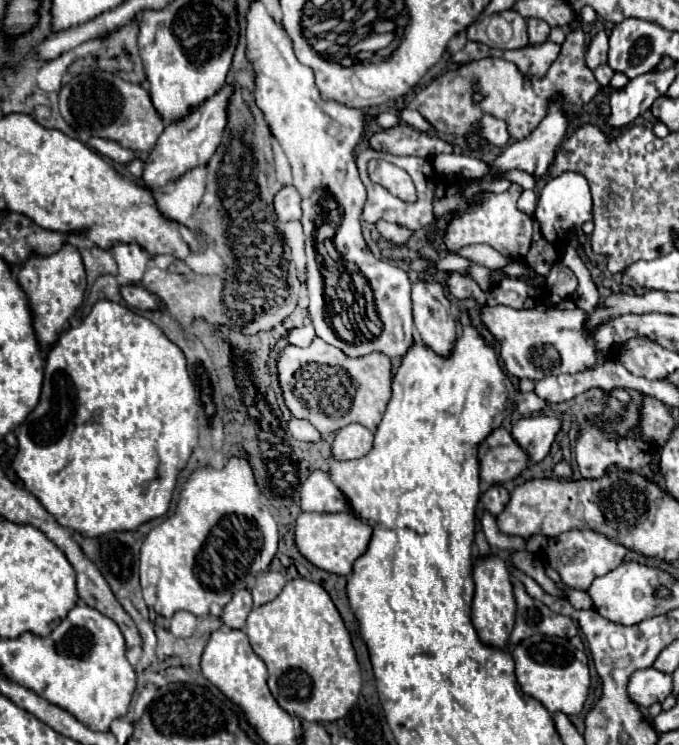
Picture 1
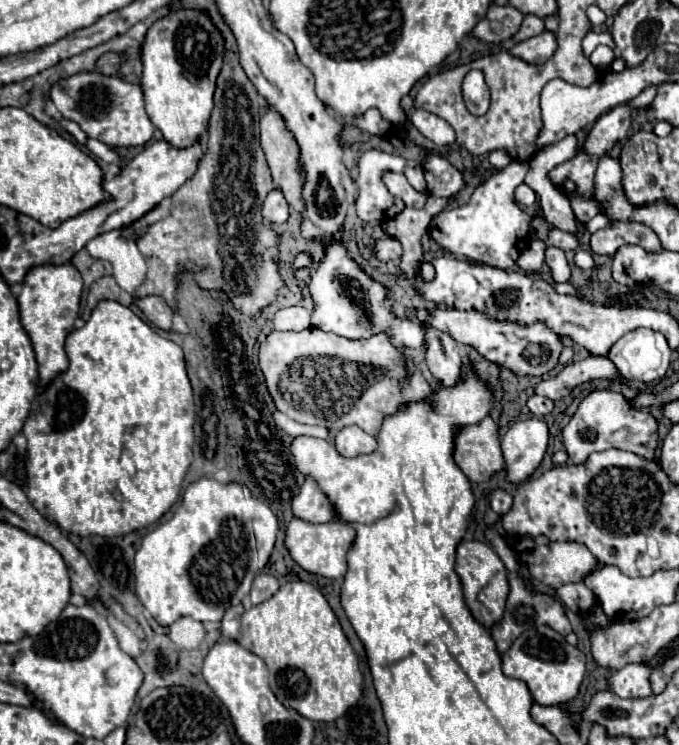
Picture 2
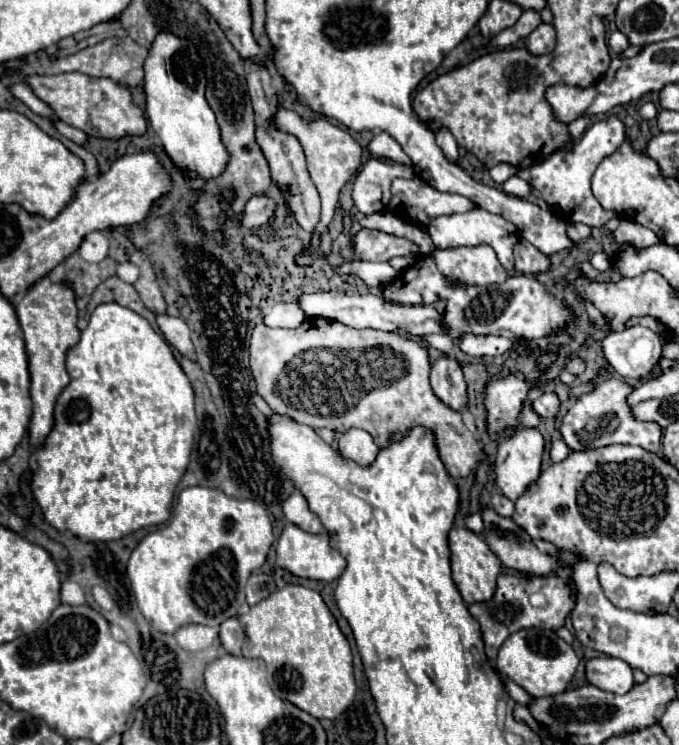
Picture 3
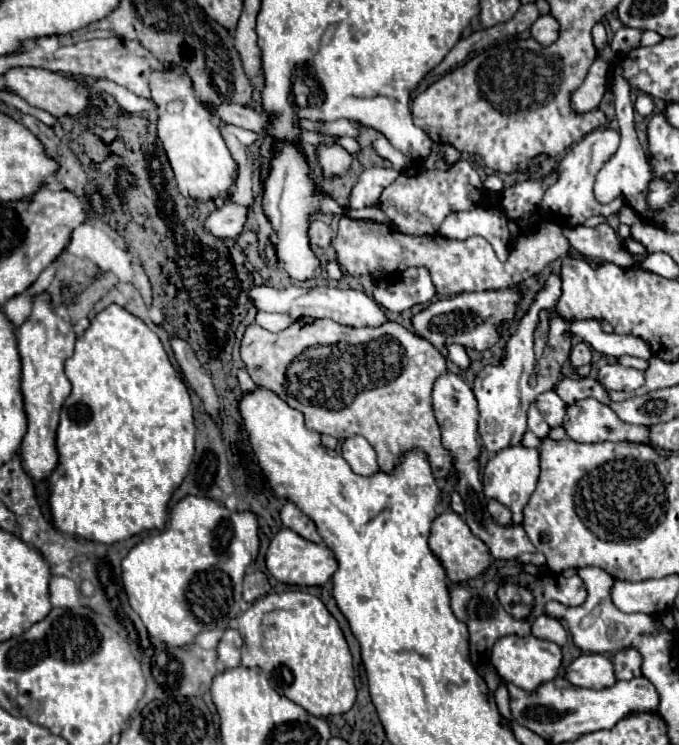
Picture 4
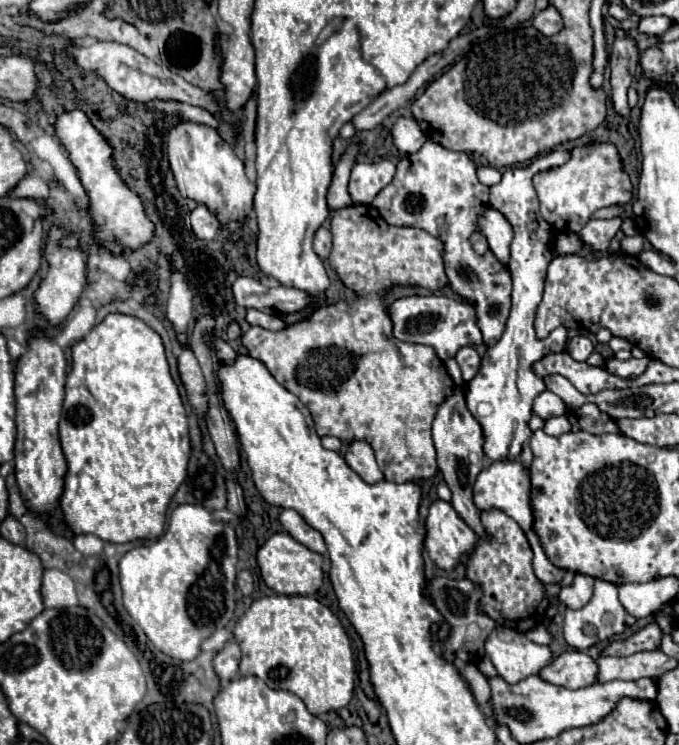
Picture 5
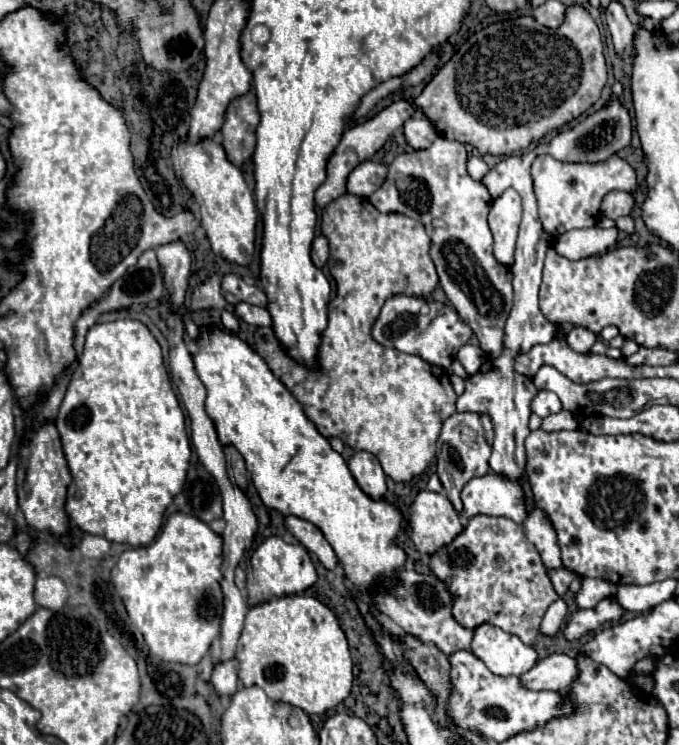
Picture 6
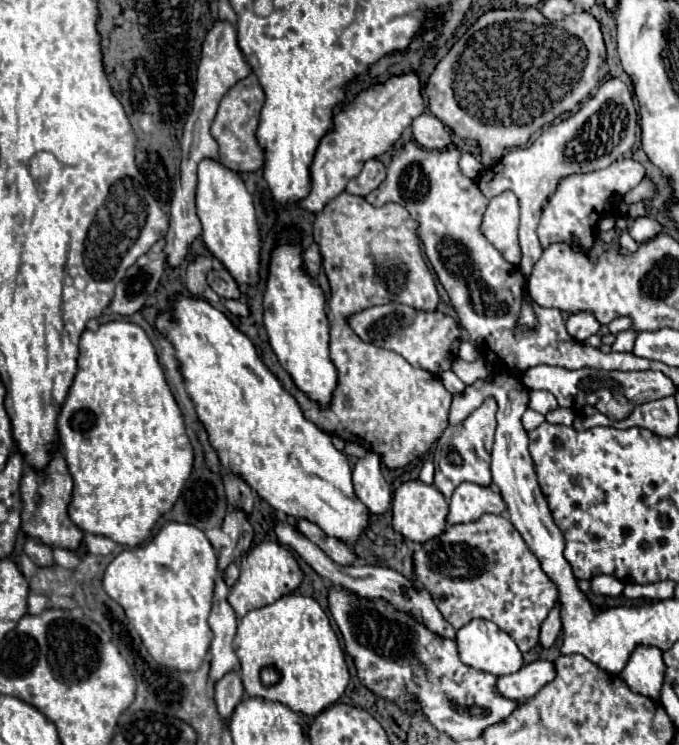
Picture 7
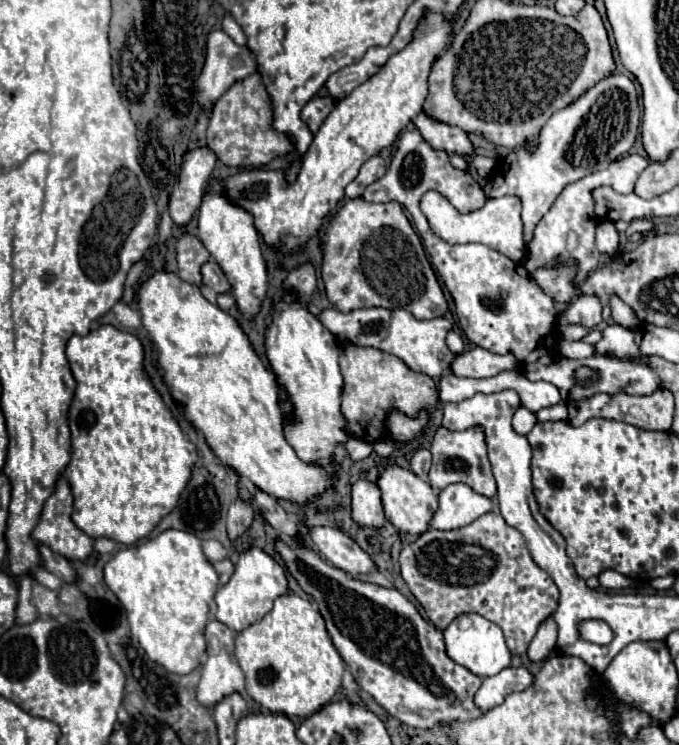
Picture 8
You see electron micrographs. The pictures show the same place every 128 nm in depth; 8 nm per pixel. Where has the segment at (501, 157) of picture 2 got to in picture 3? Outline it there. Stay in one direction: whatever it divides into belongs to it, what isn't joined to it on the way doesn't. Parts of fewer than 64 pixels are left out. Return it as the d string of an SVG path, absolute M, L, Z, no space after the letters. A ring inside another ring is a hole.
M498 164L498 166L490 168L490 176L492 176L492 180L498 182L498 184L506 182L506 180L508 180L510 176L514 176L514 174L516 174L516 168L514 168L514 166L508 166L508 164Z

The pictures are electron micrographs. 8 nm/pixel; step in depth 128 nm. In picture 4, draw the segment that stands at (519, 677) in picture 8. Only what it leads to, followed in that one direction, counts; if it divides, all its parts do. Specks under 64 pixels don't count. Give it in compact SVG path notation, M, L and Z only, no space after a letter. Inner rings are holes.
M582 654L570 662L564 674L570 684L580 688L608 688L614 684L614 668L604 654Z

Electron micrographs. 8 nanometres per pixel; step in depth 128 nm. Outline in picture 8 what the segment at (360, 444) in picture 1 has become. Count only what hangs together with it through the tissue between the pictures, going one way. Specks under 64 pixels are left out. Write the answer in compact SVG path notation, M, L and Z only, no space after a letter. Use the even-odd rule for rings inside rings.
M358 480L352 486L352 520L358 526L366 528L382 528L386 522L384 510L382 510L382 500L376 482L366 482Z

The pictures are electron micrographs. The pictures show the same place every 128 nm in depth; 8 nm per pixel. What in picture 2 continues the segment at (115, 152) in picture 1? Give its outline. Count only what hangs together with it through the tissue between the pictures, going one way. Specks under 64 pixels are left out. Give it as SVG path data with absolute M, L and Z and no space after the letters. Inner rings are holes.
M60 118L60 120L58 120L58 124L60 124L60 126L62 126L62 128L64 128L64 130L66 130L66 132L76 140L76 142L80 142L80 144L84 144L84 142L86 142L86 138L88 138L88 136L80 130L80 126L78 126L76 122L66 120L66 118Z

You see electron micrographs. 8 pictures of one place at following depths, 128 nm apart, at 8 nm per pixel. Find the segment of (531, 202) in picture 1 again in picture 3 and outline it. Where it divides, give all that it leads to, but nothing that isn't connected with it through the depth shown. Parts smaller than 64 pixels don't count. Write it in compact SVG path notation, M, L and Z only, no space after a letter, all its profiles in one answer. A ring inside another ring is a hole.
M518 176L508 178L508 180L502 184L502 190L504 190L506 194L514 194L514 196L520 196L520 198L526 198L526 196L530 194L528 182L524 182L524 180L518 178Z

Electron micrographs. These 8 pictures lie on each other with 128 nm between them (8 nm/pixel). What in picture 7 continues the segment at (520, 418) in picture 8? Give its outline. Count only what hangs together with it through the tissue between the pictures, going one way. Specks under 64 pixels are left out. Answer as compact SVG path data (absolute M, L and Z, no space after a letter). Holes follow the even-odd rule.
M526 410L524 412L524 416L522 416L522 426L530 432L530 430L534 430L534 428L538 428L540 424L544 422L544 416L540 414L540 412L534 412L534 410Z

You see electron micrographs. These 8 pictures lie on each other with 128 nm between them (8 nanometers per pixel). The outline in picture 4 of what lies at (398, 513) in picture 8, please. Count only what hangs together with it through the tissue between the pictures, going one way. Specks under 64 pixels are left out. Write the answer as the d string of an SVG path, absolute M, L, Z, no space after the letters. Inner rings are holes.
M442 512L434 518L432 534L430 534L430 550L434 552L434 556L444 566L446 576L448 576L450 582L472 580L492 564L492 556L488 552L486 544L470 532L464 518L458 516L456 512Z

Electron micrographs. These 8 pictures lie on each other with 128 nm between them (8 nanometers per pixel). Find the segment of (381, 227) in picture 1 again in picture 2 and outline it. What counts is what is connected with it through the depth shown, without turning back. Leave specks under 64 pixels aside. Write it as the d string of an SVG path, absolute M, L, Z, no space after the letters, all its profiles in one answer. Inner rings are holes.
M430 196L426 208L422 208L422 210L404 208L398 216L394 216L392 220L388 220L390 228L388 228L386 234L392 236L392 238L396 238L396 240L400 240L402 248L404 248L404 256L402 256L402 260L398 264L398 270L400 270L398 276L400 278L416 276L420 256L424 254L420 238L428 230L428 224L430 224L432 216L436 216L442 208L446 208L452 202L454 202L454 196L446 198L446 200Z

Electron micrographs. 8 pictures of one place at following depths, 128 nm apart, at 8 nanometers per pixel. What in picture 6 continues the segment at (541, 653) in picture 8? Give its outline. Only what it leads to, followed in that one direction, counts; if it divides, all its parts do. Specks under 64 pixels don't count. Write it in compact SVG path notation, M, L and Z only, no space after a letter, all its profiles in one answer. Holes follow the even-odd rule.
M566 568L552 570L552 572L550 572L550 580L552 580L552 584L554 584L554 590L556 590L560 596L564 596L564 592L568 590L568 586L570 586L570 582L572 582L574 578L576 578L576 574L570 572L570 570L566 570ZM558 598L558 600L548 608L548 612L544 614L544 620L542 620L540 632L542 632L544 636L554 636L554 634L562 628L566 612L568 612L568 608L566 608L564 598Z

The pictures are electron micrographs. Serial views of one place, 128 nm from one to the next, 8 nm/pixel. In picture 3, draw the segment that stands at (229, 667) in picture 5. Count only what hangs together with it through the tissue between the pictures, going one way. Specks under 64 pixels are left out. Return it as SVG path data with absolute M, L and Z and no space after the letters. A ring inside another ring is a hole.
M230 618L220 624L220 642L222 642L222 648L226 650L226 654L240 656L244 638L246 638L246 634L244 634L238 618Z

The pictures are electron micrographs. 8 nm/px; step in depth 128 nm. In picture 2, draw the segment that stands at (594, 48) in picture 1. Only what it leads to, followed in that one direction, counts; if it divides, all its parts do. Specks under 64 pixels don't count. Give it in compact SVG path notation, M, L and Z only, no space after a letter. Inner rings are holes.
M598 46L594 52L592 52L592 64L598 66L598 68L608 68L614 60L614 52L608 48L608 46Z

